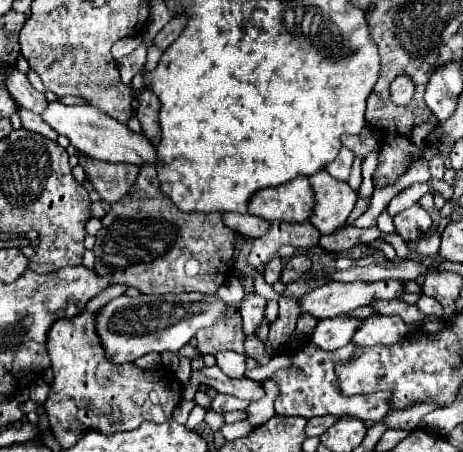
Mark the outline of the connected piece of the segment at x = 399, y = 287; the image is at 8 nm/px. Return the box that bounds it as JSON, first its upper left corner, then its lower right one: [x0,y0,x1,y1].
[299,280,403,320]

